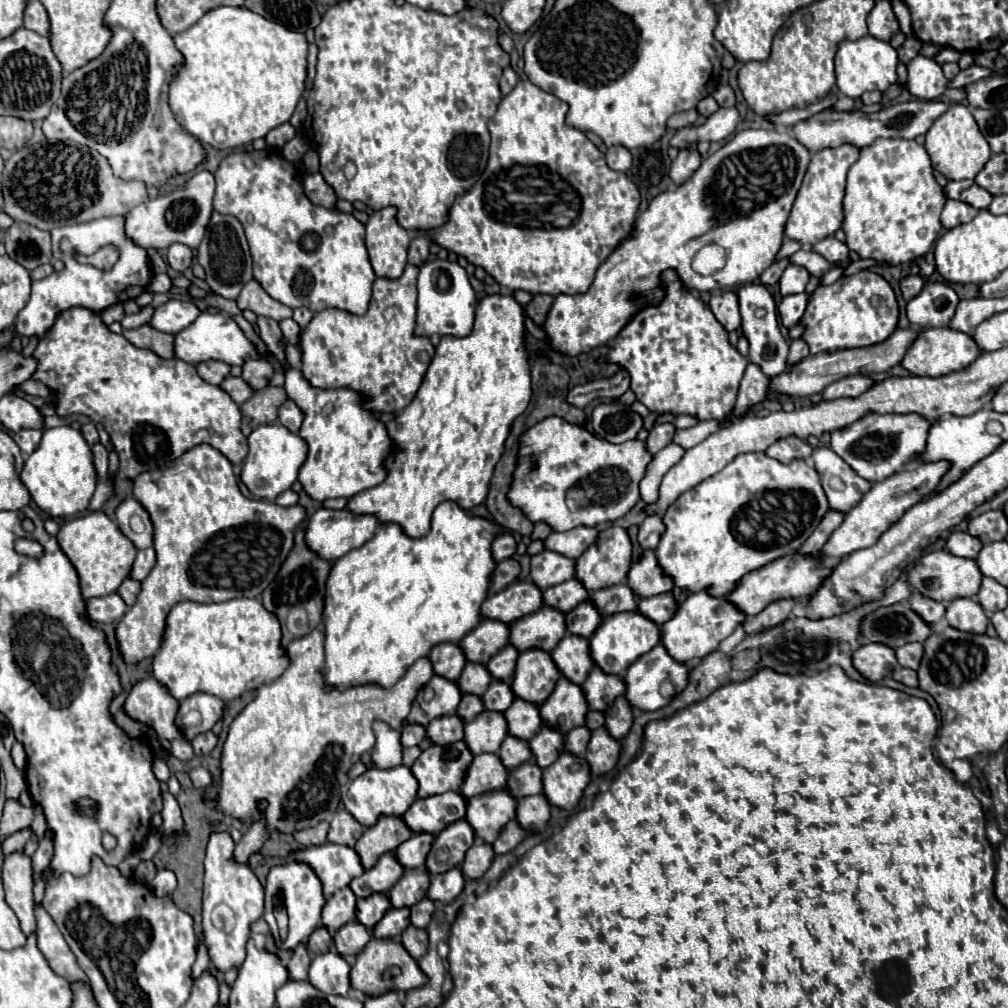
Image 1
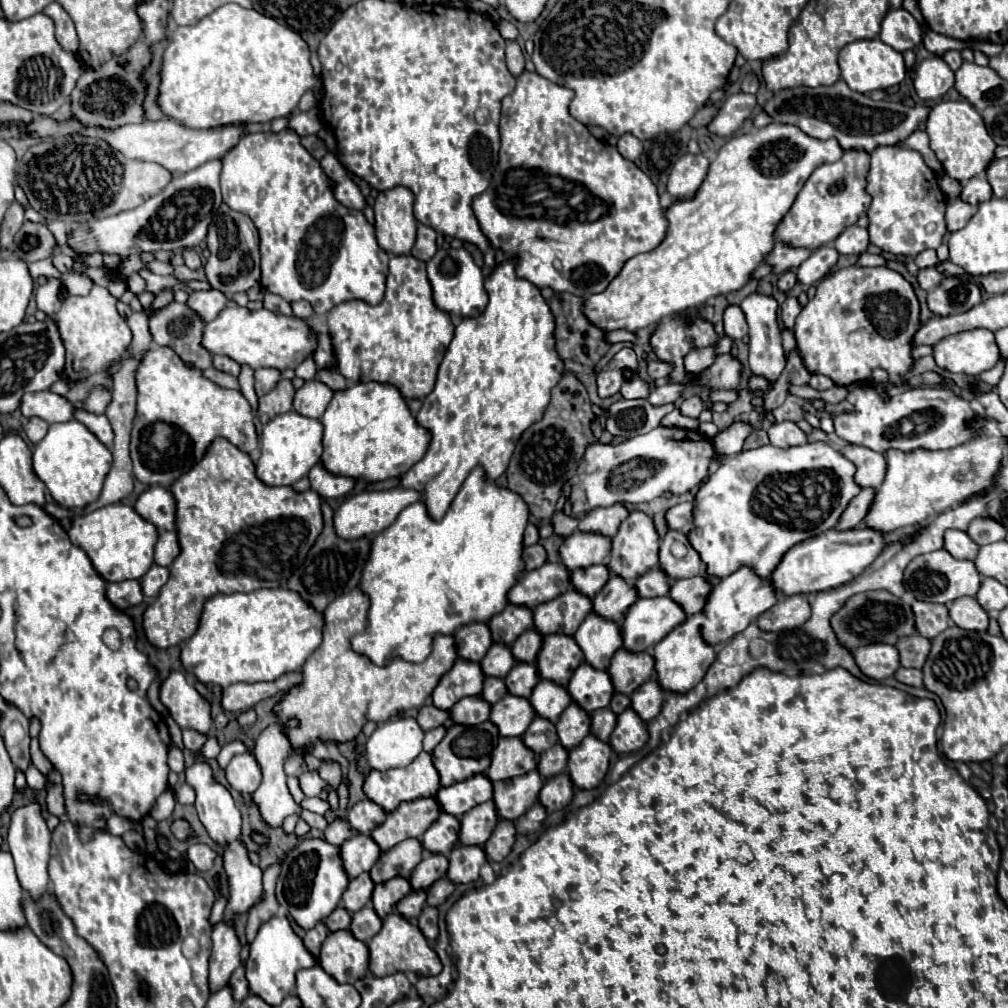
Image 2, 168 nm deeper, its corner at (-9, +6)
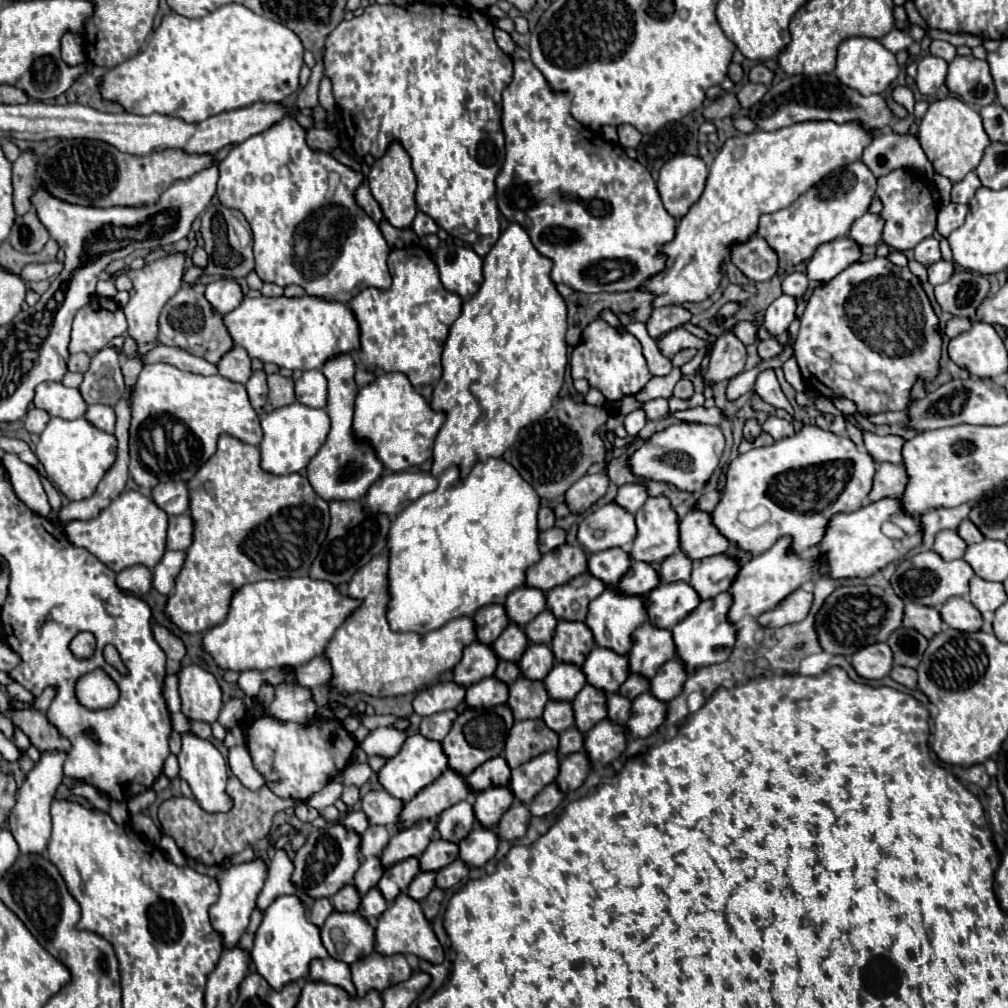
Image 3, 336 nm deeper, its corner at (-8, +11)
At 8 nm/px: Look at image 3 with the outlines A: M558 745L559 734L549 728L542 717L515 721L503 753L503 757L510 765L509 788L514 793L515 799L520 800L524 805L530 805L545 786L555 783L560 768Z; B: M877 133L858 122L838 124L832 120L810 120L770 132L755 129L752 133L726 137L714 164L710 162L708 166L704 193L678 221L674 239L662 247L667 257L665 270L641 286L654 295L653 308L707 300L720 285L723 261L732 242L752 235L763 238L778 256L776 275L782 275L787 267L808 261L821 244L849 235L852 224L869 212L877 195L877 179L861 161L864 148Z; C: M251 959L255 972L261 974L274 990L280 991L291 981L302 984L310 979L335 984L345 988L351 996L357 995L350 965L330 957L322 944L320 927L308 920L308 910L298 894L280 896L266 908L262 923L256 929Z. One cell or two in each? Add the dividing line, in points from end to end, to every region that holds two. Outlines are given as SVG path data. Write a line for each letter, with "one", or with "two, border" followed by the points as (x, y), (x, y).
A: two, border (556, 749), (542, 751), (511, 769)
B: two, border (860, 160), (830, 171), (786, 207), (764, 213), (758, 219), (755, 234)
C: two, border (329, 955), (316, 958), (309, 965), (309, 978)

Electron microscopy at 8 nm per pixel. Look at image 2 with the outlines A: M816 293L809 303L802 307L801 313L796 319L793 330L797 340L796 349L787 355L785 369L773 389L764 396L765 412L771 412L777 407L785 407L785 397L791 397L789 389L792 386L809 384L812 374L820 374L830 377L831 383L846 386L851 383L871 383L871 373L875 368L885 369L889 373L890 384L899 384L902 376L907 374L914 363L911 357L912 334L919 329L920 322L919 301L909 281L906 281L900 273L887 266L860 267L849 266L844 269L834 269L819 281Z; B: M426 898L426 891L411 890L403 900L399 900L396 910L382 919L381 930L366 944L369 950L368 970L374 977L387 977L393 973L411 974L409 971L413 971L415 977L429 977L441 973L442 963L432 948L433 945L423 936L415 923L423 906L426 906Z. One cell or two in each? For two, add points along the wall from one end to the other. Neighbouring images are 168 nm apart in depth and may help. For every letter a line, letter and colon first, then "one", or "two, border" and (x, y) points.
A: two, border (796, 347), (804, 366), (811, 374)
B: two, border (395, 912), (405, 918), (414, 923)

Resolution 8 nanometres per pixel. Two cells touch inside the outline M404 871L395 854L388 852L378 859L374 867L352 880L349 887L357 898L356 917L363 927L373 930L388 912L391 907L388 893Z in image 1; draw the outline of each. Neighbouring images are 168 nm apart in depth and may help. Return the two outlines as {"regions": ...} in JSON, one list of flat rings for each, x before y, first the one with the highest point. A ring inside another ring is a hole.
{"regions":[[[395,854,382,855,376,865,365,870,350,883,351,891,356,898,365,898,372,894,388,894,391,887,401,879,405,868,400,865]],[[372,894,365,898,357,898,357,920,362,923,363,927,373,930,390,907,388,894]]]}

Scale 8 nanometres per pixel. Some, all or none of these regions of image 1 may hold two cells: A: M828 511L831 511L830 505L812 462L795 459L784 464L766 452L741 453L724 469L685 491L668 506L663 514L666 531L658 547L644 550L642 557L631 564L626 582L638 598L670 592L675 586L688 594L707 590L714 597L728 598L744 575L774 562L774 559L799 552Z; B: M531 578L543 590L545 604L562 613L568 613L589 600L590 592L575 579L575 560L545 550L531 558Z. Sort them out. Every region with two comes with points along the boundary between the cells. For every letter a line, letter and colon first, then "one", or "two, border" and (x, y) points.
A: two, border (655, 550), (658, 565), (672, 579), (675, 585)
B: two, border (574, 578), (568, 578), (543, 590)

